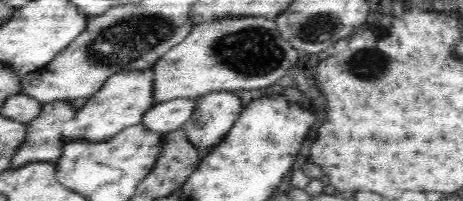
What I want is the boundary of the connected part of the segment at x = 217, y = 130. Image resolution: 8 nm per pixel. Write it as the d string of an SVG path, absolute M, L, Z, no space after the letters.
M234 89L211 90L195 98L190 118L184 122L182 128L188 138L198 147L201 157L208 154L213 144L220 142L220 139L228 132L235 118L238 118L238 114L241 114L244 108L240 96L236 94Z

